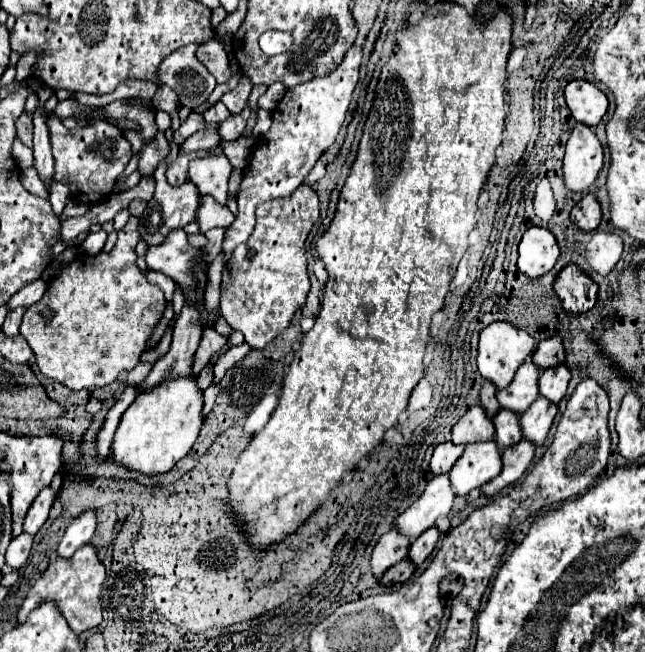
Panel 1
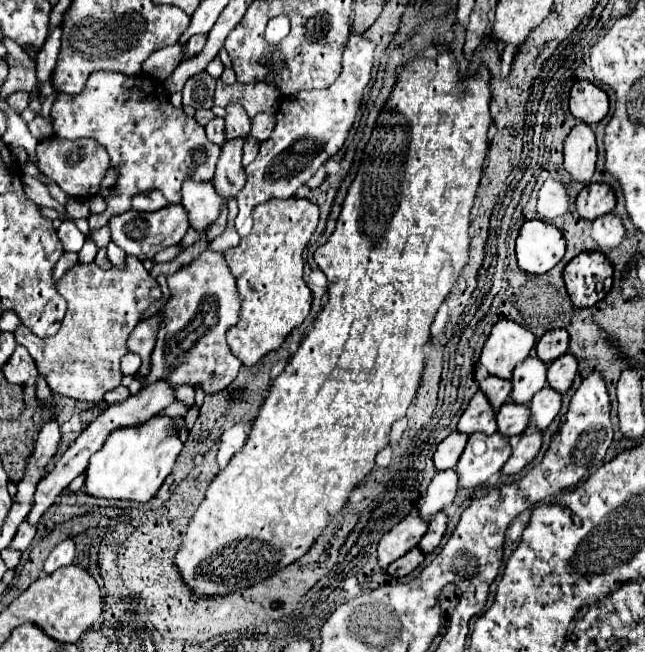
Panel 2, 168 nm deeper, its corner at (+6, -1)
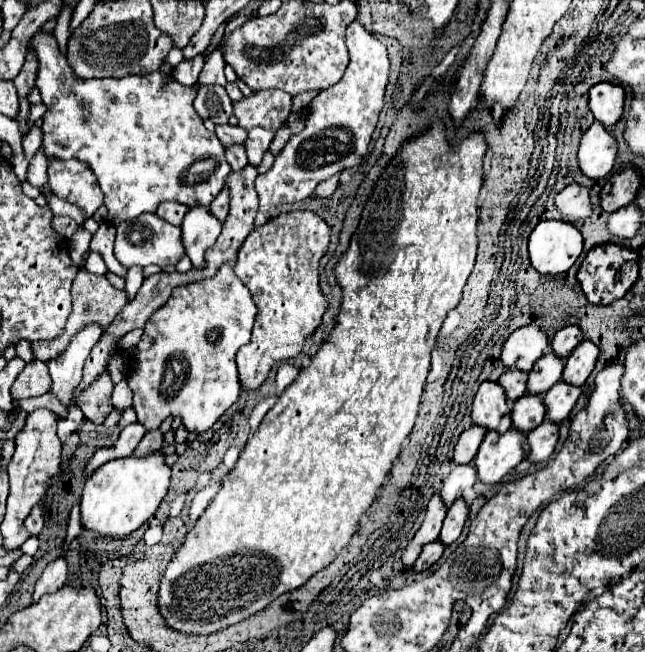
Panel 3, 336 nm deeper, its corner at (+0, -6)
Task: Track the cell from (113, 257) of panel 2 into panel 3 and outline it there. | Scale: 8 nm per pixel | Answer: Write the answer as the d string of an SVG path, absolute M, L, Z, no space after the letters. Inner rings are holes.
M133 266L128 269L125 278L125 290L126 293L128 294L128 298L130 298L130 301L134 299L134 296L136 296L143 281L144 276L142 267Z

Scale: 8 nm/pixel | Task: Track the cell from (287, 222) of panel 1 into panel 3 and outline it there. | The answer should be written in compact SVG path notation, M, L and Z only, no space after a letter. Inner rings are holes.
M294 210L294 212L282 212L276 218L270 218L264 224L256 226L250 232L250 238L246 238L246 242L242 244L242 250L238 250L238 262L234 266L234 272L248 286L258 308L252 328L252 338L236 354L242 388L258 388L266 380L270 368L276 362L298 356L304 346L304 338L310 336L320 326L328 300L318 288L318 262L324 256L328 244L330 244L330 226L310 210Z

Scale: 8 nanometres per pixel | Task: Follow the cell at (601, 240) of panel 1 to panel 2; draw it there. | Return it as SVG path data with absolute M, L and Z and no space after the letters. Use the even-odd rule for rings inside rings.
M606 213L592 223L592 239L598 243L600 249L612 249L618 247L624 239L624 225L622 219L614 213Z

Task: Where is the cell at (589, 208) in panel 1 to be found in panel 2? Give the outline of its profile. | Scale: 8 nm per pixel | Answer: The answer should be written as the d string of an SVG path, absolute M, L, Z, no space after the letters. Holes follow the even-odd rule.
M588 183L578 199L576 199L576 209L582 219L596 219L616 207L616 197L614 189L606 183Z

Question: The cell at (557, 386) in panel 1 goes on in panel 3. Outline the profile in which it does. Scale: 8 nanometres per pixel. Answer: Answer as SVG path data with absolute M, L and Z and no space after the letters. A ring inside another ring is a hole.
M582 340L574 348L574 352L566 358L562 380L572 386L584 386L586 378L590 376L590 372L594 368L596 356L598 356L598 346L588 340Z

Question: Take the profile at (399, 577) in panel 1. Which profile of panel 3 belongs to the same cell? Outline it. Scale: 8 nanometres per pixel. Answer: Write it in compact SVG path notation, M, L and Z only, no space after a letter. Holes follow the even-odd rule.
M436 540L436 542L426 544L426 546L422 548L422 552L420 552L418 560L414 562L414 570L416 570L416 572L428 570L434 562L438 562L438 558L442 556L442 552L444 552L444 546L442 546L438 540Z

